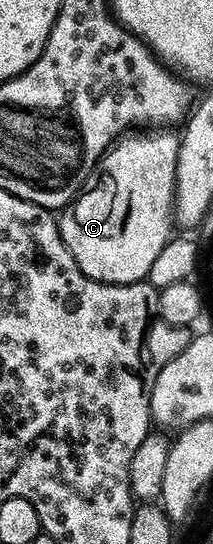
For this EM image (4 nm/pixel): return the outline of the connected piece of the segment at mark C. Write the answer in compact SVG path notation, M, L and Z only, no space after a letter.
M147 132L144 138L128 137L116 141L99 159L97 173L90 185L70 206L64 206L58 215L59 234L73 260L77 260L79 271L85 276L98 282L115 282L119 286L127 282L142 282L149 268L153 268L153 260L157 260L161 248L165 248L167 241L173 237L171 226L175 212L175 177L180 135L171 133L175 132Z

